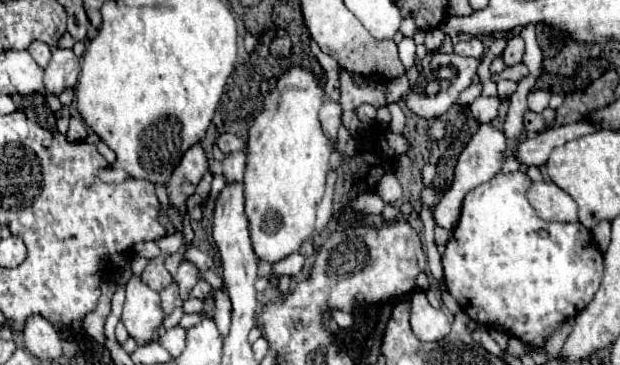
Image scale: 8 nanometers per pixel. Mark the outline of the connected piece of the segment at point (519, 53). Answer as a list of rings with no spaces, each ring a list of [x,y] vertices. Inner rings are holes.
[[[513,35],[507,39],[507,47],[503,51],[505,65],[517,65],[523,61],[523,39],[519,35]]]

